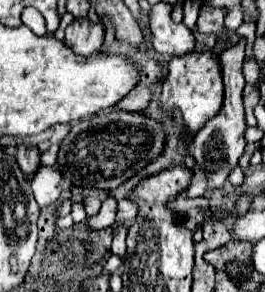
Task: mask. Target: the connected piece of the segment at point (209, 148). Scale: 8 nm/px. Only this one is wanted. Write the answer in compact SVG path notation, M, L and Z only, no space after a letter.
M240 36L234 46L224 50L220 54L218 62L222 66L222 80L224 80L224 110L220 110L220 118L212 118L200 134L192 140L192 156L196 158L196 164L206 170L210 184L214 188L222 188L230 170L238 164L238 158L244 152L246 140L244 140L244 130L246 130L246 120L244 120L244 104L242 104L242 90L246 86L244 74L242 74L242 64L244 64L244 48L246 48L246 38Z

